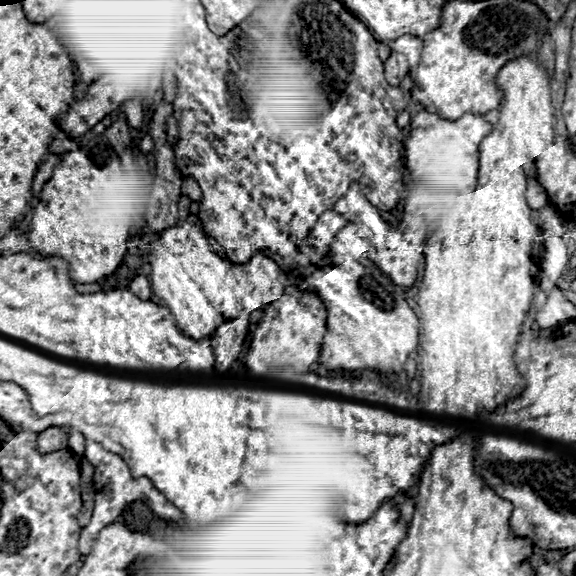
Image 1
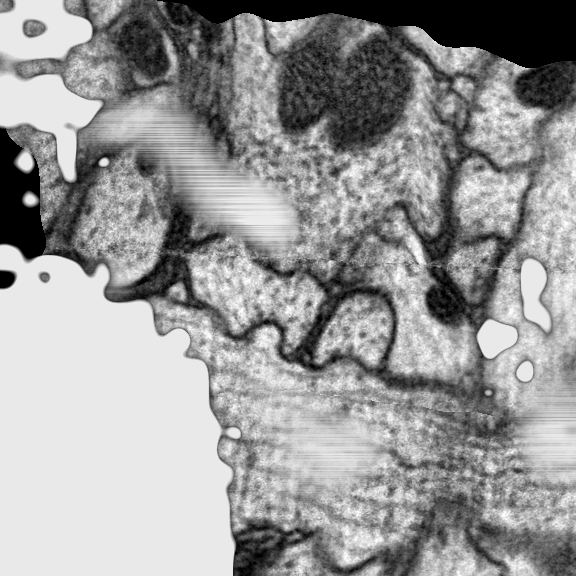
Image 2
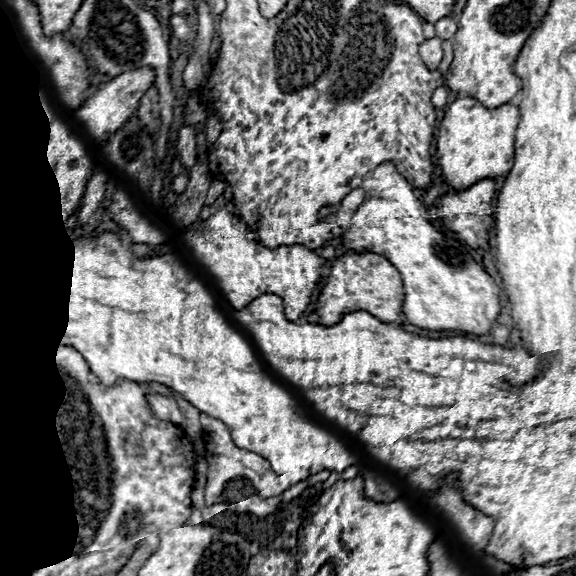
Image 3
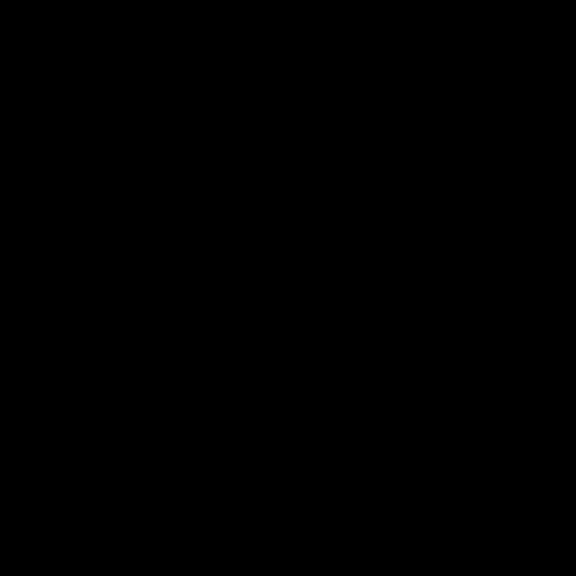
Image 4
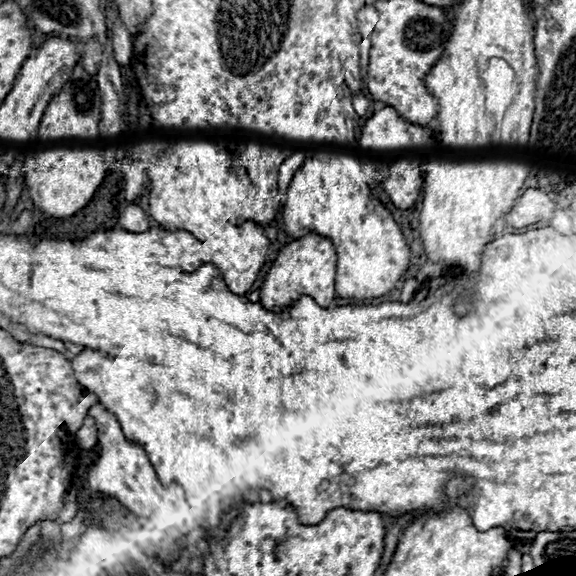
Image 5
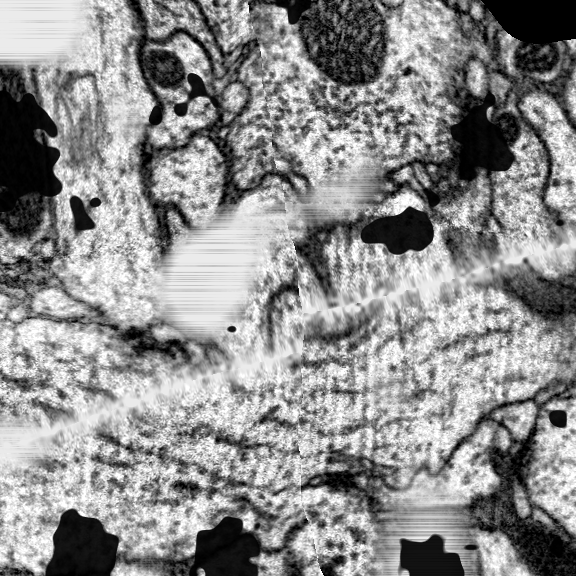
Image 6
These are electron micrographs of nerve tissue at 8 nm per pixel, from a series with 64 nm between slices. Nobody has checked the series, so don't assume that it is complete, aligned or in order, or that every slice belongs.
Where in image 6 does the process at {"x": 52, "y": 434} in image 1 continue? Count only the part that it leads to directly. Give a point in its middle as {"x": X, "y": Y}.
{"x": 520, "y": 416}

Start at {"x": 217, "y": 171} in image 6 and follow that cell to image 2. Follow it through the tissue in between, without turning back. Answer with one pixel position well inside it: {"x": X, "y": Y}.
{"x": 485, "y": 202}

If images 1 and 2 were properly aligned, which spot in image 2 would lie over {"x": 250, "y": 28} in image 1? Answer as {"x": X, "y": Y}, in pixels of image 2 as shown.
{"x": 311, "y": 55}

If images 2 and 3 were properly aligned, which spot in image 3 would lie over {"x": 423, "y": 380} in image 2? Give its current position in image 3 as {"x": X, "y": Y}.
{"x": 451, "y": 334}

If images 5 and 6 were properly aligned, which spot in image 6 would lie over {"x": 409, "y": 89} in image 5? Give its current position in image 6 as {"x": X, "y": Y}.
{"x": 169, "y": 116}

